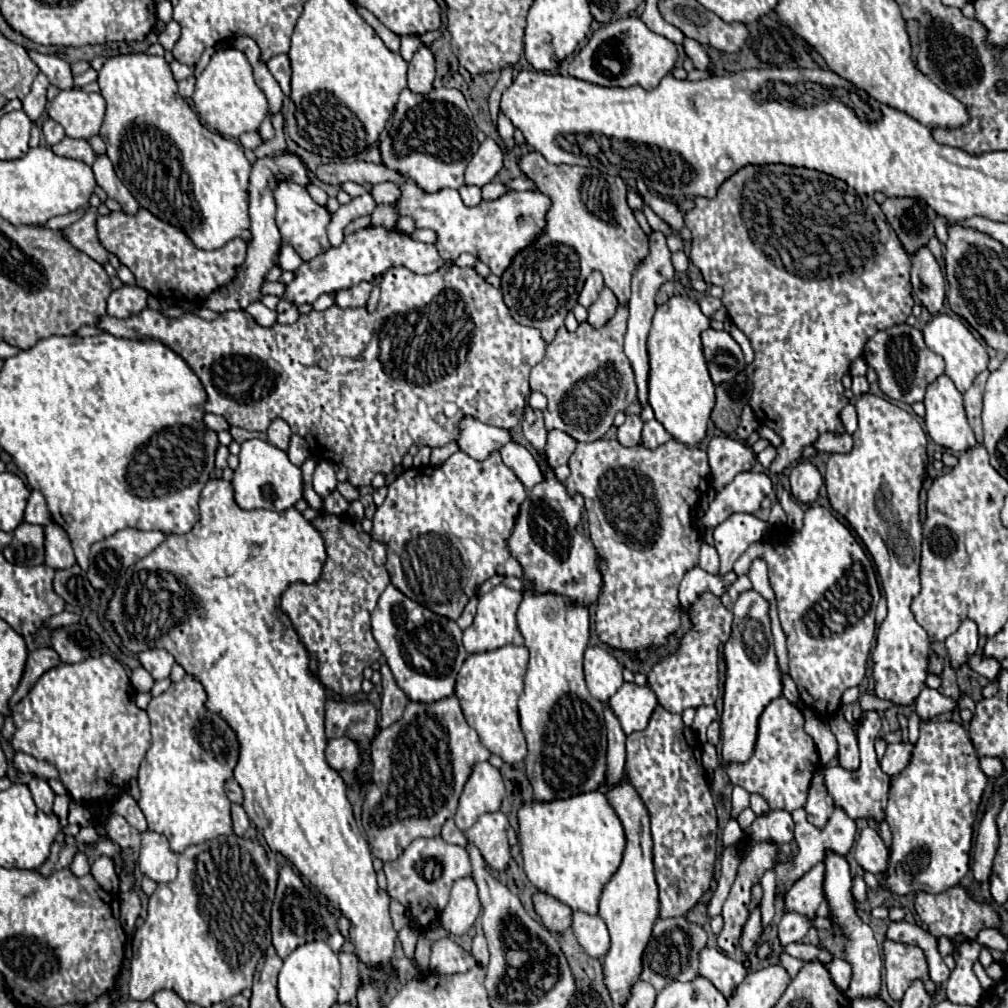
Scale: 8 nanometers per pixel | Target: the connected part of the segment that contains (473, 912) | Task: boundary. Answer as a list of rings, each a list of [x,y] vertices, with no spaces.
[[[471,876],[459,878],[451,888],[449,904],[443,908],[441,920],[443,928],[451,934],[465,934],[477,920],[481,912],[481,902],[477,896],[477,886]]]

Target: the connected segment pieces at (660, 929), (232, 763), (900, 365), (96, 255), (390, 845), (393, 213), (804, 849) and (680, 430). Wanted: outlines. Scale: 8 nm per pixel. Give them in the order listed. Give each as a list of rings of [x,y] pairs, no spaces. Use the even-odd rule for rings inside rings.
[[[659,918],[653,926],[653,936],[643,952],[643,970],[641,980],[655,986],[655,990],[663,990],[663,986],[679,980],[687,982],[697,976],[697,956],[699,950],[707,944],[707,934],[699,924],[689,922],[687,918]]]
[[[185,674],[185,678],[173,684],[167,692],[153,698],[147,706],[147,716],[151,720],[151,748],[145,754],[145,760],[139,768],[139,808],[143,810],[149,830],[161,832],[167,836],[173,852],[183,852],[191,844],[201,844],[217,836],[227,836],[231,828],[231,802],[225,794],[225,782],[233,776],[233,770],[239,760],[239,740],[233,728],[215,712],[207,710],[207,692],[203,684]]]
[[[899,324],[875,334],[865,346],[865,360],[875,368],[883,394],[905,404],[921,402],[927,384],[931,384],[945,370],[943,358],[925,346],[923,334],[917,328],[907,324]]]
[[[91,208],[79,222],[71,224],[71,228],[65,228],[65,230],[67,230],[67,240],[75,248],[83,250],[95,262],[103,264],[103,262],[107,262],[107,250],[103,248],[103,244],[99,242],[99,236],[97,236],[97,226],[95,226],[97,215],[97,210]]]
[[[449,696],[433,704],[409,702],[403,718],[381,730],[371,744],[373,782],[363,804],[363,826],[371,838],[371,854],[383,862],[393,862],[415,838],[437,836],[445,820],[451,818],[457,810],[457,800],[461,796],[463,784],[471,774],[471,766],[475,762],[487,760],[489,754],[491,752],[481,744],[477,732],[467,724],[457,696]],[[445,748],[449,754],[451,770],[445,770]]]
[[[395,204],[379,205],[375,208],[375,212],[371,214],[371,224],[379,226],[383,224],[386,228],[395,228],[399,218]]]
[[[803,808],[793,810],[791,816],[793,816],[793,822],[795,822],[795,852],[793,852],[793,856],[789,856],[789,860],[779,862],[775,866],[777,896],[781,896],[781,898],[785,898],[789,888],[805,872],[809,872],[817,862],[823,862],[827,858],[827,854],[841,854],[841,856],[845,856],[849,852],[849,848],[853,846],[853,840],[855,840],[855,822],[851,818],[847,818],[847,814],[843,810],[839,810],[839,808],[833,810],[829,822],[823,828],[817,828],[811,822],[807,822],[807,816],[805,816]]]
[[[673,296],[665,304],[659,304],[653,316],[649,332],[649,404],[655,410],[655,418],[665,426],[677,442],[695,446],[705,438],[707,422],[715,406],[715,386],[707,372],[703,356],[701,332],[711,328],[711,318],[699,308],[699,302],[687,296]]]

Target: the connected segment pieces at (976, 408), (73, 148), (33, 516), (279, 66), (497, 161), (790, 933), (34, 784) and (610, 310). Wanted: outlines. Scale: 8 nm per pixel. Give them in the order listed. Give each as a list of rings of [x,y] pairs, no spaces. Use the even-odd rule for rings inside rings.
[[[985,370],[983,374],[979,374],[979,376],[975,378],[973,386],[963,394],[963,396],[965,396],[965,412],[967,412],[967,420],[969,420],[969,426],[973,428],[975,438],[977,438],[979,444],[983,442],[984,438],[981,413],[983,406],[983,390],[985,390],[987,378],[989,378],[989,370]]]
[[[63,138],[63,142],[53,146],[53,152],[59,154],[59,156],[65,156],[65,158],[81,160],[89,166],[93,164],[93,158],[95,158],[95,152],[89,146],[89,142],[87,140],[77,140],[77,138]]]
[[[33,490],[25,508],[25,520],[31,524],[41,524],[47,526],[51,522],[51,514],[45,502],[45,496],[39,490]]]
[[[277,54],[267,62],[267,68],[271,70],[273,78],[279,82],[285,98],[289,96],[289,82],[291,82],[291,68],[289,68],[289,56],[287,54]]]
[[[487,138],[481,144],[475,158],[471,160],[471,166],[467,166],[465,184],[485,186],[497,176],[501,168],[503,168],[503,150],[493,138]]]
[[[787,912],[783,916],[783,920],[779,922],[779,942],[781,942],[781,946],[791,944],[791,942],[799,942],[809,932],[811,926],[813,926],[813,922],[807,916],[797,914],[797,912]]]
[[[33,776],[31,782],[29,782],[29,790],[31,790],[31,794],[33,794],[35,804],[37,804],[45,814],[51,814],[51,806],[53,806],[55,794],[53,794],[53,790],[49,788],[47,780]]]
[[[603,288],[601,294],[599,294],[599,298],[597,298],[597,302],[589,308],[589,318],[587,318],[587,322],[589,322],[591,326],[595,326],[595,328],[605,326],[605,324],[615,316],[617,306],[619,306],[619,302],[617,302],[615,294],[613,294],[609,288]]]

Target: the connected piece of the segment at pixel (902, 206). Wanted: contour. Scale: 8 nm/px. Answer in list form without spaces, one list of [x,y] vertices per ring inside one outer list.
[[[887,198],[881,210],[909,256],[917,254],[917,250],[927,246],[935,236],[931,218],[937,214],[925,202],[915,198]]]

